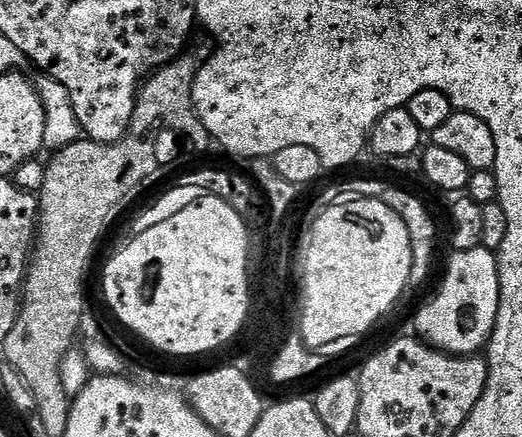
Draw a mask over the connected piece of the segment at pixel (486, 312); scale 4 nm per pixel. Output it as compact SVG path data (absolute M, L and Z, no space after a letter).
M482 246L473 250L455 252L452 257L452 260L447 264L447 273L443 276L443 285L440 286L439 293L432 298L431 304L425 305L416 314L416 330L414 329L414 331L432 348L437 348L441 352L450 352L453 356L473 356L480 350L486 349L497 318L497 310L499 309L499 261L496 253Z

